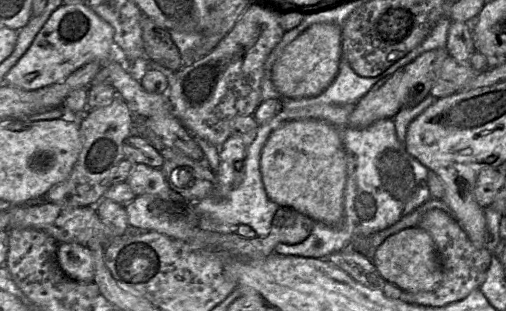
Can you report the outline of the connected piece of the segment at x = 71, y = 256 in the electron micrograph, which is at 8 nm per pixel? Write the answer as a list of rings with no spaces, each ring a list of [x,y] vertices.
[[[59,243],[57,260],[70,278],[81,282],[93,282],[94,258],[89,248],[78,243]]]

